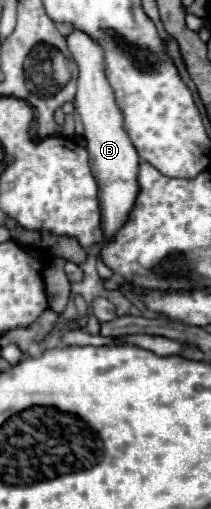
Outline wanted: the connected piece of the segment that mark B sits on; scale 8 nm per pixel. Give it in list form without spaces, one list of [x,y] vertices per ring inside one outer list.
[[[73,30],[67,36],[69,52],[79,68],[77,80],[77,96],[75,96],[75,112],[81,116],[85,128],[85,140],[89,150],[89,162],[93,176],[99,184],[99,206],[101,206],[101,228],[105,236],[113,236],[121,224],[127,220],[127,214],[133,208],[135,196],[139,192],[137,186],[137,168],[139,154],[131,144],[125,128],[123,128],[123,112],[115,104],[115,92],[111,92],[111,84],[107,84],[105,64],[103,64],[103,48],[91,40],[85,32]]]

